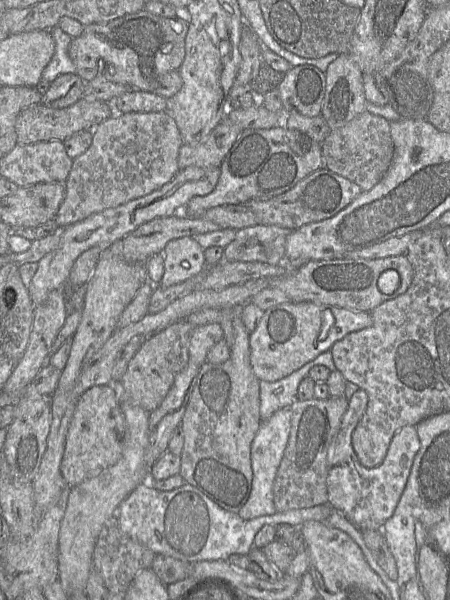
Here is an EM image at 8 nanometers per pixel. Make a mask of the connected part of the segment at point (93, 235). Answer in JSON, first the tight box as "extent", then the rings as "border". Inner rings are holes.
{"extent":[28,167,220,306],"border":[[[186,167],[179,170],[171,181],[158,190],[118,207],[88,216],[66,227],[58,247],[38,262],[37,271],[28,287],[34,306],[44,303],[51,291],[61,290],[67,284],[72,266],[83,252],[95,246],[108,247],[129,235],[140,225],[156,218],[179,214],[193,197],[211,193],[218,182],[219,175],[220,167]]]}

